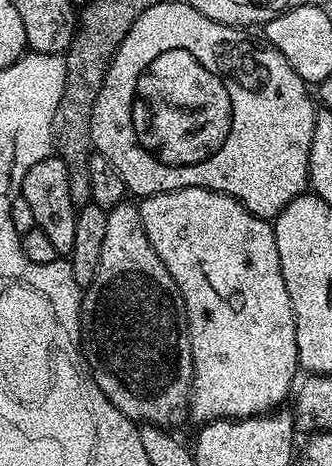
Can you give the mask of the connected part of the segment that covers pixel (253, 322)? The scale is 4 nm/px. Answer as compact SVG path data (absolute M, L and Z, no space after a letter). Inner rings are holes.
M181 188L171 192L161 192L155 196L145 197L138 204L140 218L144 222L144 230L148 234L148 242L152 242L152 250L164 262L168 274L176 282L182 295L182 304L186 308L186 329L190 332L190 349L194 363L194 384L190 387L190 403L188 405L189 419L197 422L212 420L237 420L244 416L257 416L277 409L282 399L291 395L295 387L294 375L299 375L298 355L296 354L296 326L292 302L288 298L288 286L284 282L284 274L280 266L280 254L276 250L276 238L271 221L261 220L252 215L239 200L234 200L222 192L213 192L207 188Z

